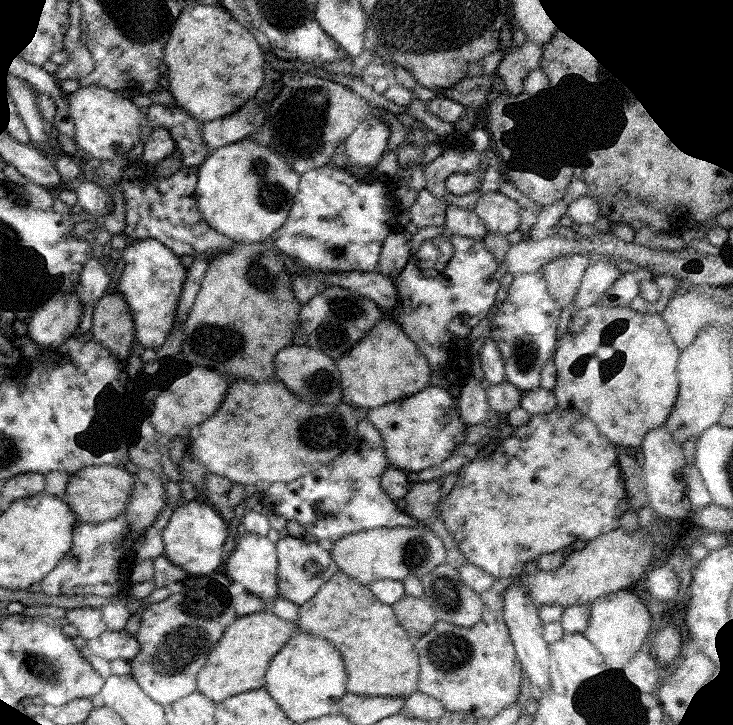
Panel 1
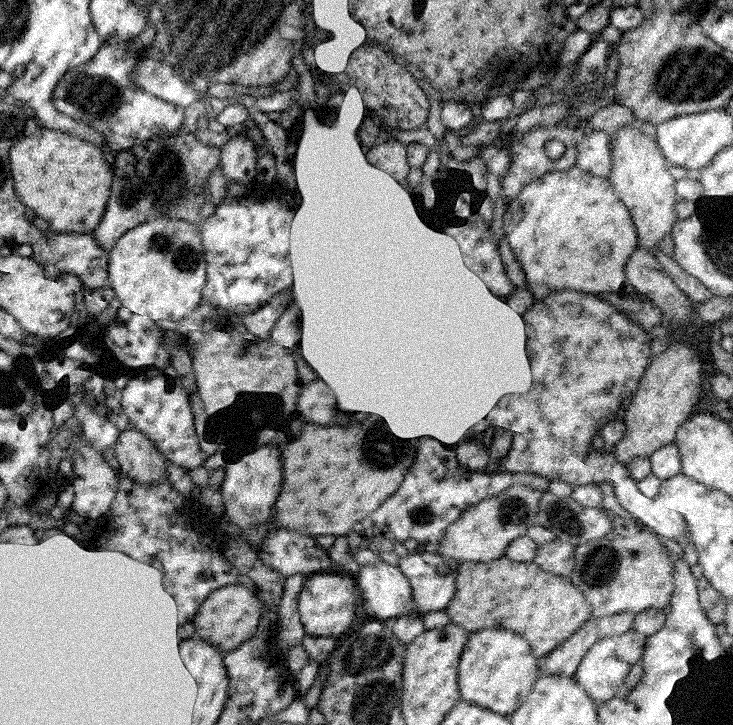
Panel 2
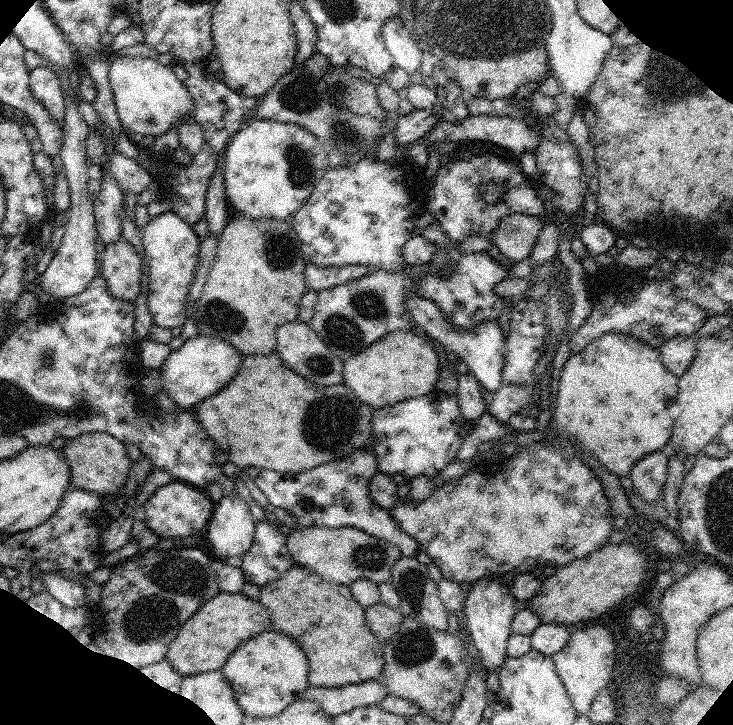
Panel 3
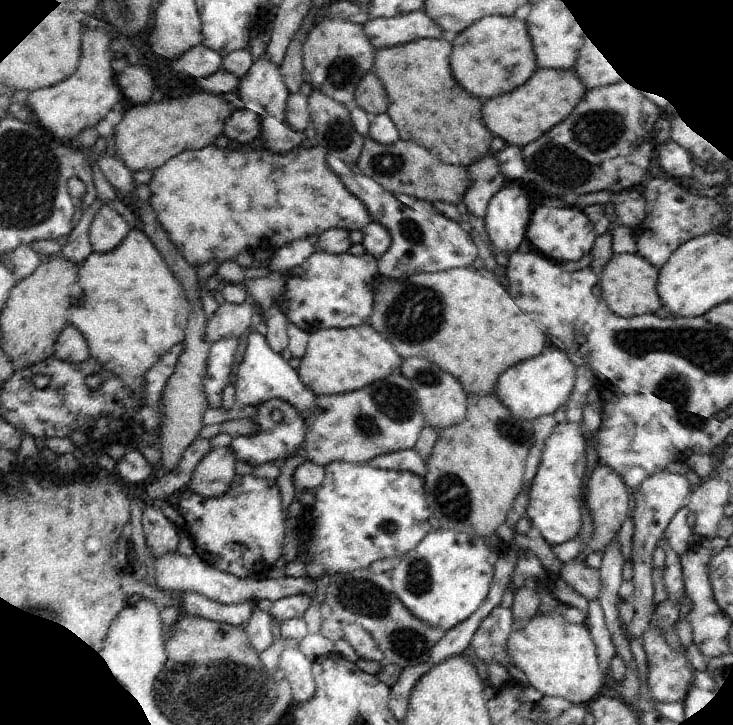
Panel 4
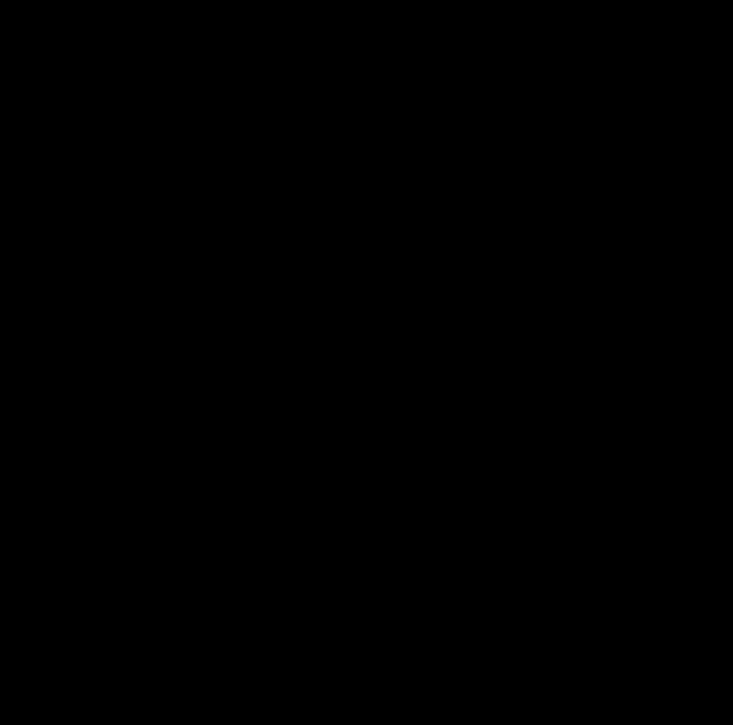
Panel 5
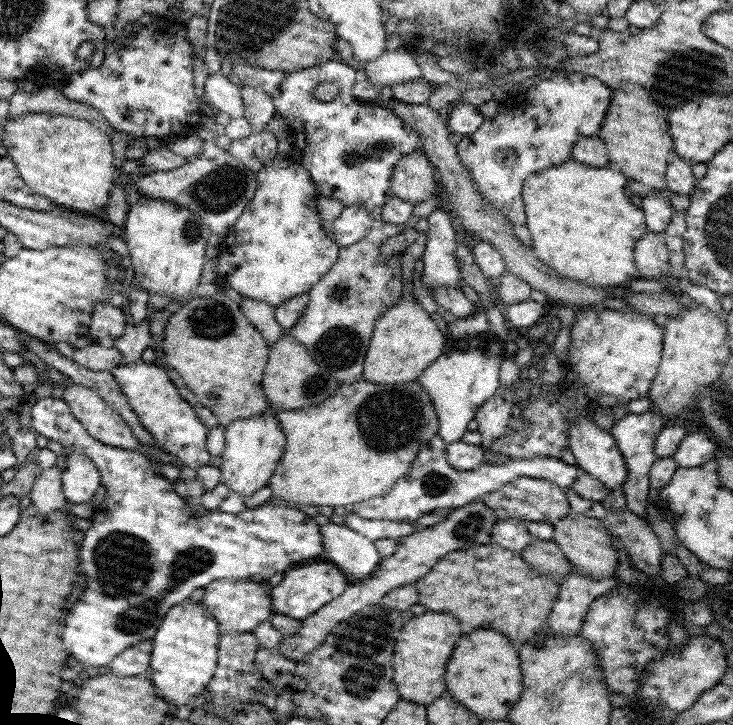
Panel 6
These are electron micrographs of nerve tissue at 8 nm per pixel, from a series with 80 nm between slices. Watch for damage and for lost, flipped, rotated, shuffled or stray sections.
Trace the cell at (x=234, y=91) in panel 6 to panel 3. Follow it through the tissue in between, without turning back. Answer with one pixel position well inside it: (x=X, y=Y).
(x=406, y=55)

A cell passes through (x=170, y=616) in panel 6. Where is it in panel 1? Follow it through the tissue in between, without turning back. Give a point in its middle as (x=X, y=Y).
(x=29, y=540)

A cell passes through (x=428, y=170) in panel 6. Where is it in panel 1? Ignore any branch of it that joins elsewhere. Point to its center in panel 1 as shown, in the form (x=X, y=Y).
(x=500, y=214)

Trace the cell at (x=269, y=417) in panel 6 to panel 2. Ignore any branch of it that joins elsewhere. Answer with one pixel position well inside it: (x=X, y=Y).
(x=254, y=479)

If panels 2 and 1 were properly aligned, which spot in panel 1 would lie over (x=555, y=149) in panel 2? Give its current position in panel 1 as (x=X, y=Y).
(x=649, y=292)

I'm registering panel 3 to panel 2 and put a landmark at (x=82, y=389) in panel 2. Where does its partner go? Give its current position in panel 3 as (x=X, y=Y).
(x=120, y=192)

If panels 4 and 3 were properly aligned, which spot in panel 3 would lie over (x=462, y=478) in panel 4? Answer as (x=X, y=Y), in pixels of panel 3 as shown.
(x=270, y=265)

